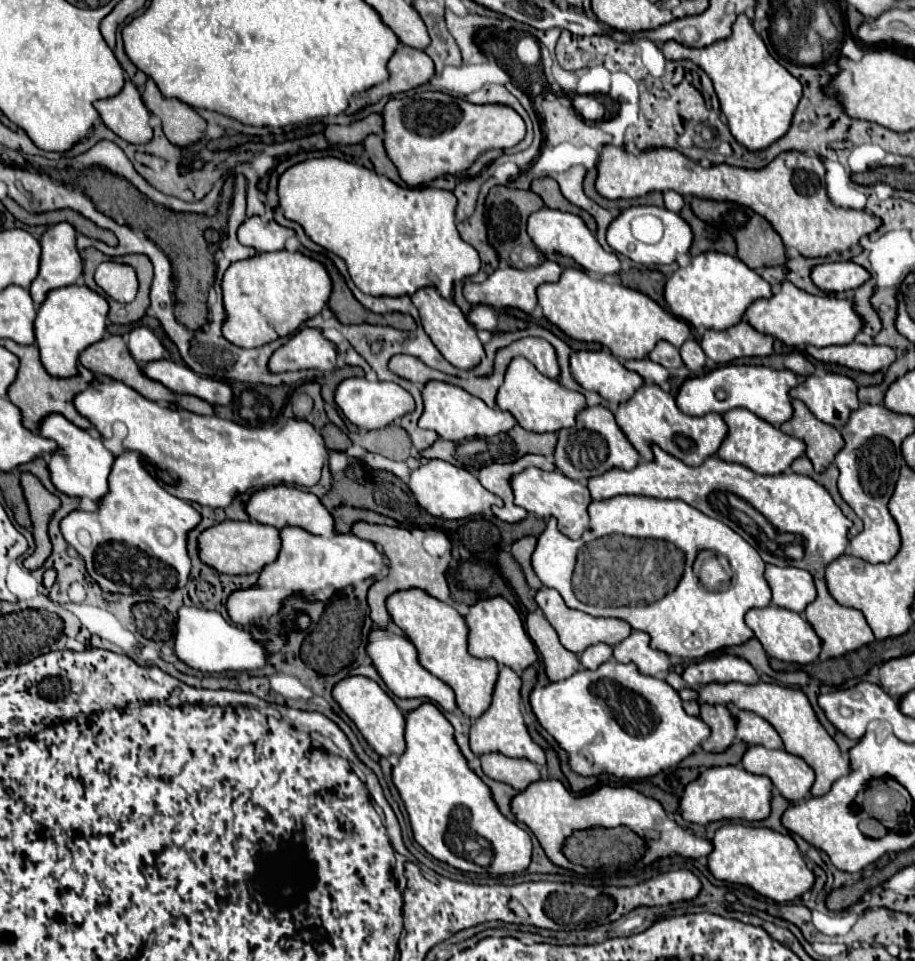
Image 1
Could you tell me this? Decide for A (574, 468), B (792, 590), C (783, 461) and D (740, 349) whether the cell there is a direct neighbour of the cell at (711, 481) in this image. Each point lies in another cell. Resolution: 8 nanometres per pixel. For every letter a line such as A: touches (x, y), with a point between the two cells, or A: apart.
A: touches (612, 468)
B: touches (790, 565)
C: touches (750, 469)
D: apart

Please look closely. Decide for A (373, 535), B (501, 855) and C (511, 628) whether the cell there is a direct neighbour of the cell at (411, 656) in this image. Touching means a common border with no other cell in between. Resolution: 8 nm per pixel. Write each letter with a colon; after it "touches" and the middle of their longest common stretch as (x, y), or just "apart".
A: touches (382, 629)
B: touches (434, 704)
C: apart

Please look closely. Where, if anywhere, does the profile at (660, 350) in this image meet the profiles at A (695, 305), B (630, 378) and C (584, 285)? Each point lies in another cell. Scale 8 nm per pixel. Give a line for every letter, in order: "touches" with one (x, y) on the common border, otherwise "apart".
A: apart
B: apart
C: touches (663, 340)

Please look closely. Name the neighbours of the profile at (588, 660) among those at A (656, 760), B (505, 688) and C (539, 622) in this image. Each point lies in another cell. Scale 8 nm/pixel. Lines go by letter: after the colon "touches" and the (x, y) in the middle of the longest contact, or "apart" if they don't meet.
A: touches (598, 666)
B: apart
C: touches (579, 661)

